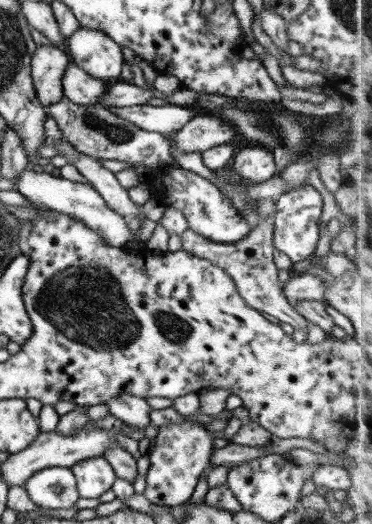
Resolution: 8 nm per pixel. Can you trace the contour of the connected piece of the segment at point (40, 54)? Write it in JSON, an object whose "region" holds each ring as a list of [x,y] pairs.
{"region":[[[37,46],[31,57],[31,74],[37,99],[49,106],[65,97],[62,77],[71,63],[62,47]]]}

